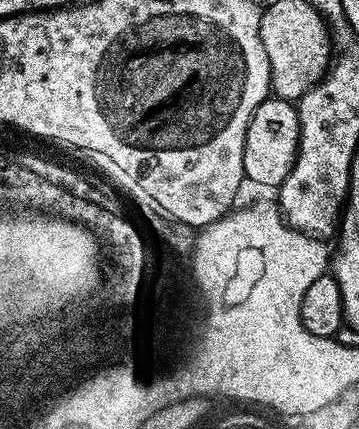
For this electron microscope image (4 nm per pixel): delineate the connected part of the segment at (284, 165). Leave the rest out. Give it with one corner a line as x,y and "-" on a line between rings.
265,97
256,106
246,129
246,141
242,153
244,177
249,184
279,189
282,181
290,173
296,160
296,150
300,144
300,122
296,112
296,103
275,97

